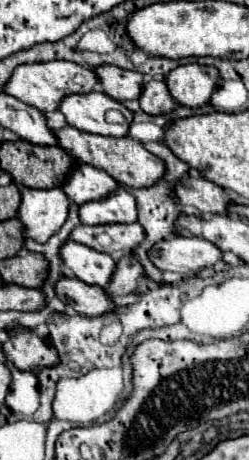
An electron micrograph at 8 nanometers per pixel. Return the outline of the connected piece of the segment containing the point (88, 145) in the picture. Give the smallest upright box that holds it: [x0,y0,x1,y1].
[54,125,164,187]

